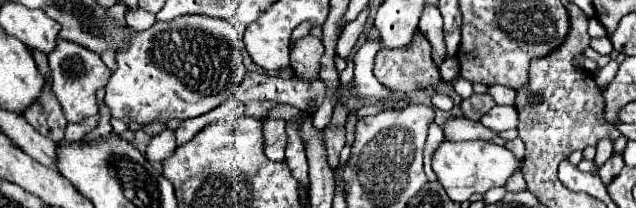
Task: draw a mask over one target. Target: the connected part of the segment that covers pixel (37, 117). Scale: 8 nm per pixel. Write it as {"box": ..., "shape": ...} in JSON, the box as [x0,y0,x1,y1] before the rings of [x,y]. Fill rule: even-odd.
{"box":[24,50,66,142],"shape":[[[32,50],[32,58],[38,66],[40,74],[44,76],[44,86],[42,86],[40,98],[36,102],[32,102],[28,106],[28,110],[24,110],[24,118],[36,130],[40,130],[40,134],[50,138],[52,142],[58,142],[60,138],[64,138],[66,118],[64,118],[64,114],[60,110],[60,104],[58,104],[58,100],[52,92],[52,76],[50,76],[46,54],[40,52],[40,50]]]}

